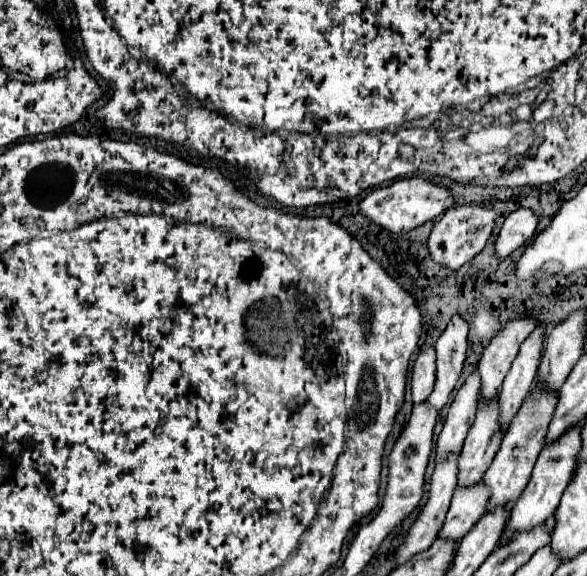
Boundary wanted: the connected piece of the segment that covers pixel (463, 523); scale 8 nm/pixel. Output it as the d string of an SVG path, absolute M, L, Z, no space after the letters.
M480 484L466 490L456 488L440 538L462 540L464 534L468 534L468 530L484 516L484 500L488 500L488 492L484 492Z

